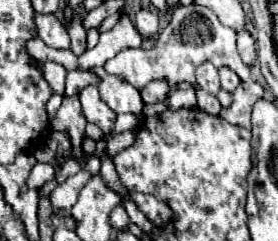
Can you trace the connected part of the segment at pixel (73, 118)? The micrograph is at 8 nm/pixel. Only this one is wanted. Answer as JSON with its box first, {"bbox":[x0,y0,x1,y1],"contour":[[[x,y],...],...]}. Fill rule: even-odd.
{"bbox":[51,95,91,159],"contour":[[[71,95],[71,97],[63,97],[63,103],[55,115],[55,119],[51,121],[51,127],[55,131],[63,131],[71,137],[71,153],[73,157],[77,155],[83,155],[85,159],[89,159],[91,155],[83,153],[81,149],[81,141],[85,137],[85,115],[81,113],[81,103],[77,101],[77,95]]]}

